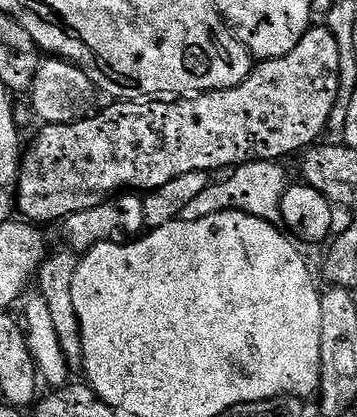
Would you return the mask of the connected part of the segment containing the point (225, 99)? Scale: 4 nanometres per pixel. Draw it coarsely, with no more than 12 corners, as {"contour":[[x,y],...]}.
{"contour":[[338,40],[229,90],[41,125],[16,206],[59,223],[321,141]]}

